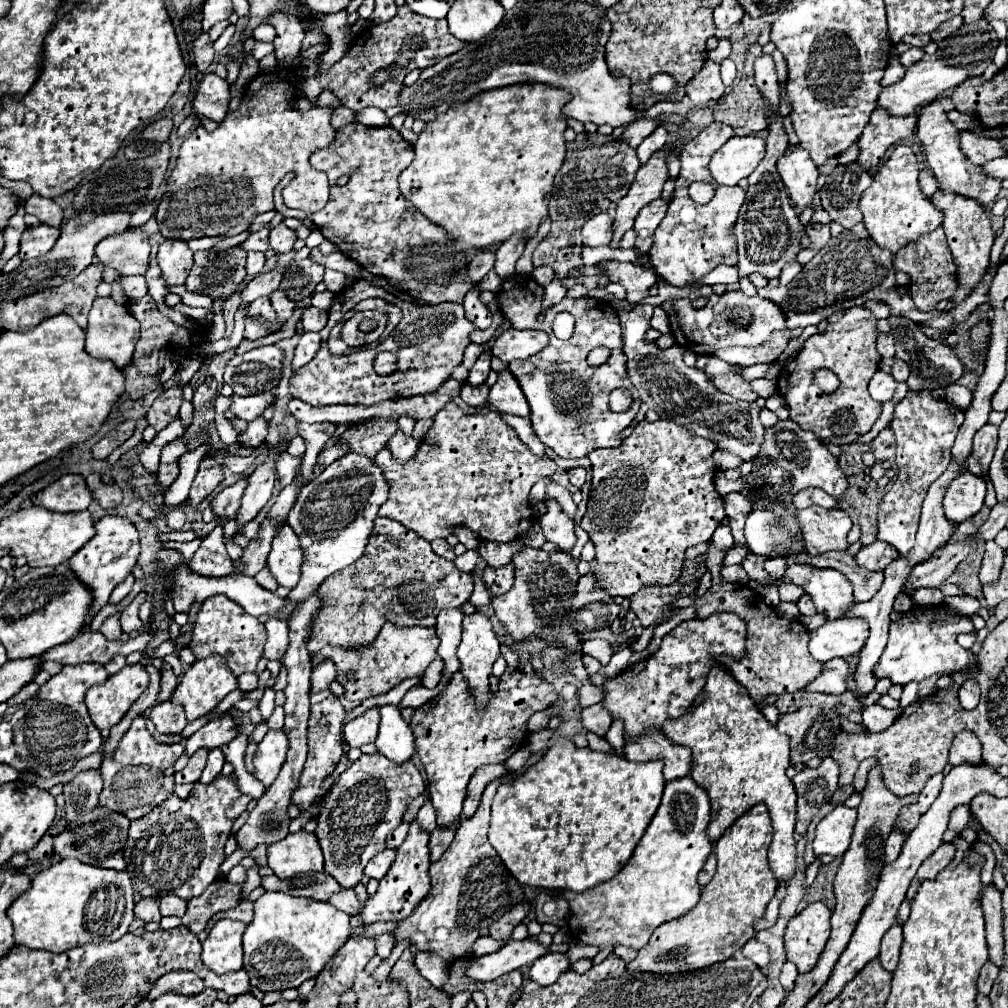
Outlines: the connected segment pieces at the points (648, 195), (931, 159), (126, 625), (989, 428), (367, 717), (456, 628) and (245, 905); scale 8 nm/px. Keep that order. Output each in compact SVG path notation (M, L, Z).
M658 150L652 158L642 164L636 172L636 178L628 190L628 194L618 202L616 218L614 218L614 238L610 242L612 248L618 248L622 234L634 226L634 218L652 200L660 198L662 186L668 180L668 166L666 166L666 152Z
M932 102L918 112L918 140L924 146L928 166L932 168L936 180L940 182L940 190L970 196L970 198L978 200L982 206L988 206L996 200L998 192L1002 190L1002 180L988 176L982 166L974 166L972 162L968 162L964 152L960 150L958 136L960 136L960 130L948 120L942 104Z
M140 592L132 602L130 606L122 612L122 618L120 618L120 624L122 624L122 632L126 634L136 634L142 630L142 620L138 616L138 608L142 606L142 602L146 600L146 592Z
M986 424L984 428L980 428L980 432L976 432L972 454L980 458L982 468L990 466L994 450L996 450L996 442L998 442L998 426Z
M368 708L358 718L346 722L342 730L346 744L350 748L362 748L364 744L374 742L378 734L378 722L380 722L378 708Z
M452 608L452 610L444 610L438 616L438 624L436 624L436 634L440 638L440 646L438 646L438 656L446 662L446 670L450 674L460 670L460 662L456 656L456 648L460 644L460 634L462 634L462 618L464 614L460 612L460 608Z
M241 901L238 906L228 912L220 912L214 915L206 925L205 930L208 930L208 933L213 928L214 924L223 918L229 918L232 920L239 920L246 924L249 924L254 915L254 906L253 902L250 901Z

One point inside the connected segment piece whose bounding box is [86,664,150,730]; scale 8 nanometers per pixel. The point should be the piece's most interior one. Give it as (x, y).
(107, 703)

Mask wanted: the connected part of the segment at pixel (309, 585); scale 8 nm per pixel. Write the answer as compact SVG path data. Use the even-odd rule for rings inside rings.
M348 452L332 462L314 482L302 488L288 516L288 524L302 540L304 548L302 578L300 584L290 590L290 600L300 602L308 598L328 576L350 566L364 554L378 508L388 500L388 490L390 484L384 478L384 470L368 456L356 452Z

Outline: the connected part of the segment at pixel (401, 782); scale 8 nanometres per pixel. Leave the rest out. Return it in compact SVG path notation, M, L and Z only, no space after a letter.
M380 752L356 760L338 776L318 814L316 838L324 852L324 872L342 888L354 888L362 880L370 858L386 848L386 834L402 822L406 806L424 790L422 776L412 760L398 766L380 756Z

